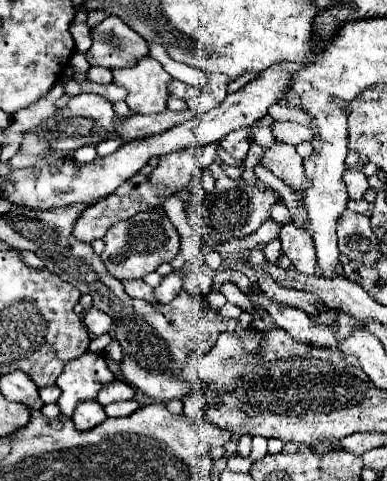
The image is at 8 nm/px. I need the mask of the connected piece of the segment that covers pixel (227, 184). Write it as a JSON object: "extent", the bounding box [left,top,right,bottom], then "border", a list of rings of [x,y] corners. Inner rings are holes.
{"extent":[200,163,282,241],"border":[[[216,163],[210,165],[210,171],[216,179],[216,185],[200,203],[200,213],[202,213],[202,219],[206,219],[212,241],[228,241],[232,237],[254,233],[262,223],[270,219],[270,209],[282,201],[278,191],[266,187],[262,181],[246,183],[242,177],[230,179]]]}

